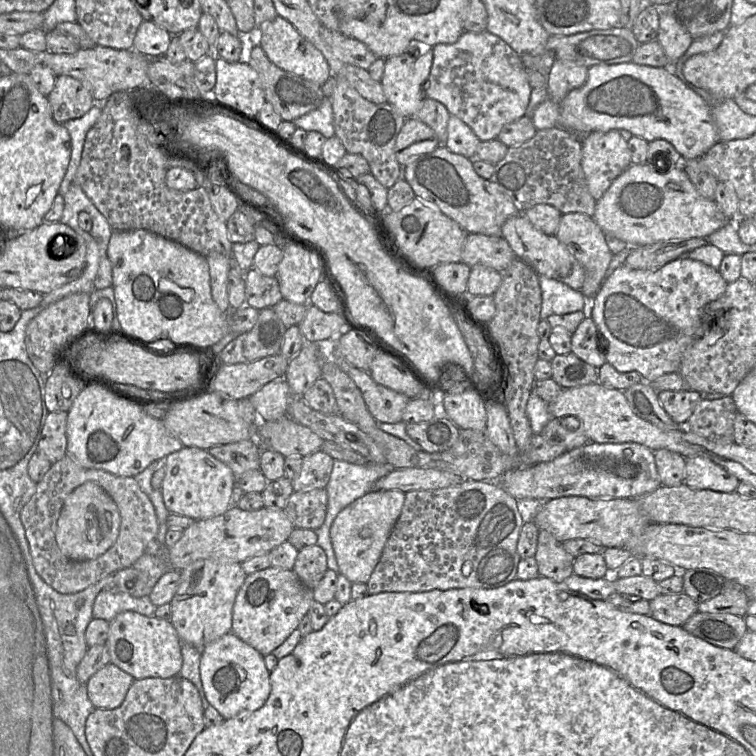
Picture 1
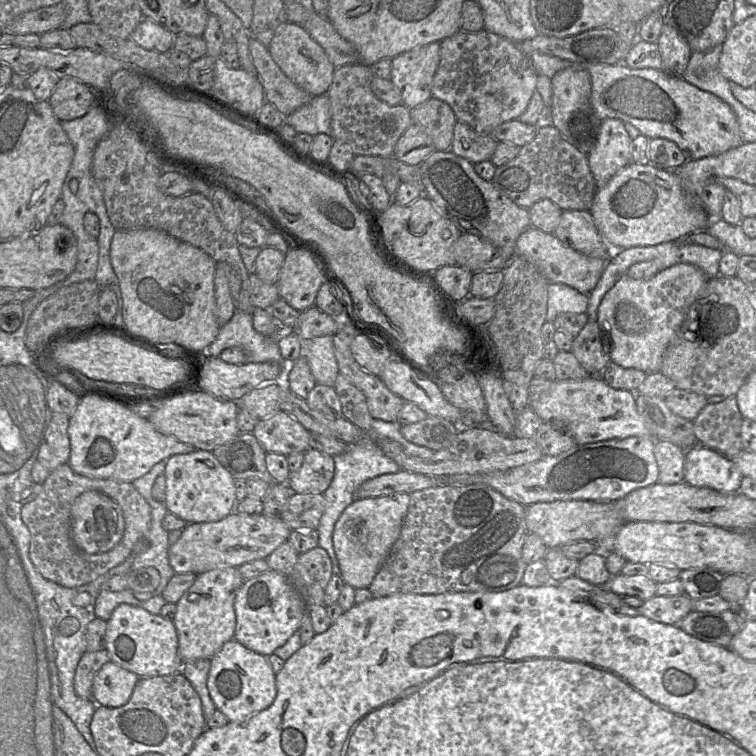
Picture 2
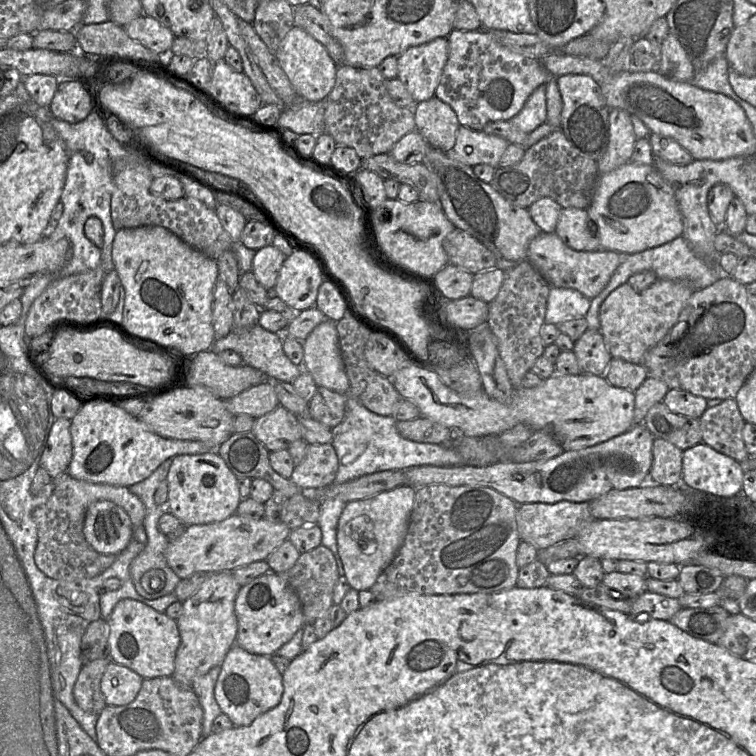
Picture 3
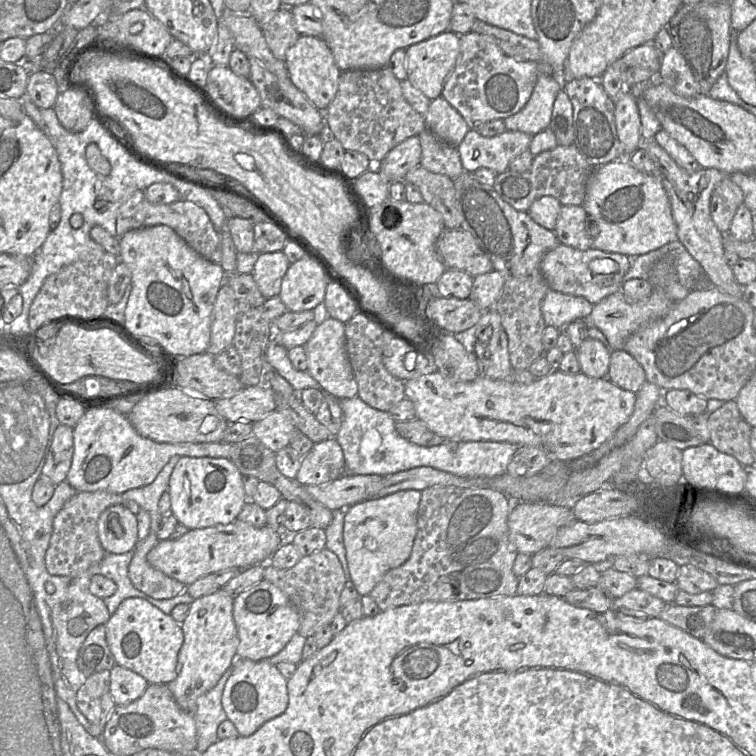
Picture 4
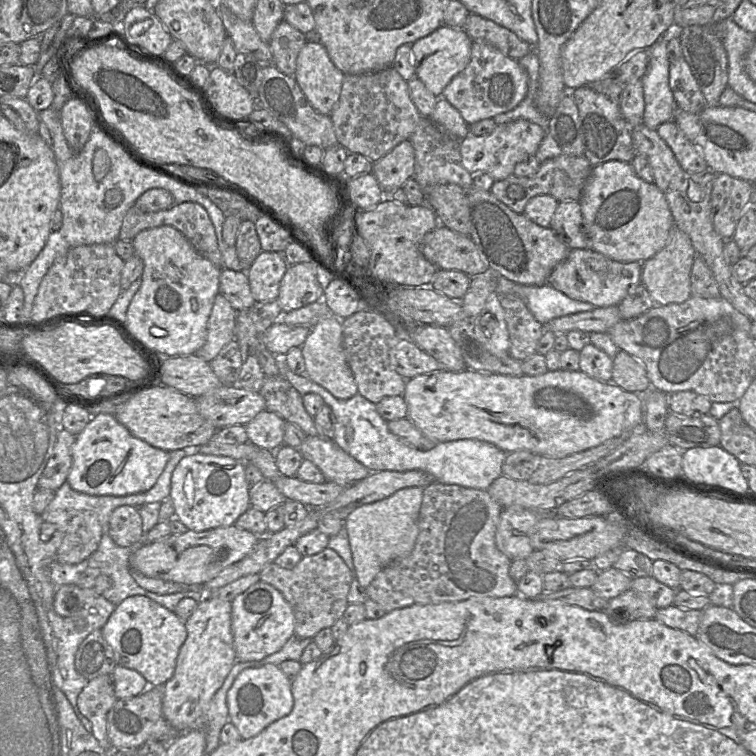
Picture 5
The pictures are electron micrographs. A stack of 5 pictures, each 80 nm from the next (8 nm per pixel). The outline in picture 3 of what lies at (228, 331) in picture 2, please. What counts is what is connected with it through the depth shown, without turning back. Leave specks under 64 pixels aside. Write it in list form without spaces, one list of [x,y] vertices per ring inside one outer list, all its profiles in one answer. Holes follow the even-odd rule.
[[[259,324],[248,329],[235,329],[225,337],[215,340],[210,350],[220,354],[225,350],[233,350],[243,358],[243,364],[259,369],[271,381],[283,381],[293,384],[302,373],[302,366],[294,365],[283,350],[283,335],[265,330]]]

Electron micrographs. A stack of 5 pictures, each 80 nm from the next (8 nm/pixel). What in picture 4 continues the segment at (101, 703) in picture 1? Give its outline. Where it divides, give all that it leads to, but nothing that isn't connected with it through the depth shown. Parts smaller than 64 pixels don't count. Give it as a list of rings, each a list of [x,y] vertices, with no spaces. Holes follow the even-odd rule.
[[[120,665],[110,670],[110,693],[116,705],[126,705],[138,699],[149,682],[140,674]]]

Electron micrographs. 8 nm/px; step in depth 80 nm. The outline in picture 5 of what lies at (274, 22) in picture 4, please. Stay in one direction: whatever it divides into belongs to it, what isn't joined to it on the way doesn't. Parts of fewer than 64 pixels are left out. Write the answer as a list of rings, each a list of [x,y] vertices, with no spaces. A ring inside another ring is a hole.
[[[282,20],[274,30],[269,42],[273,64],[276,68],[288,76],[293,76],[297,56],[307,40],[307,35]]]

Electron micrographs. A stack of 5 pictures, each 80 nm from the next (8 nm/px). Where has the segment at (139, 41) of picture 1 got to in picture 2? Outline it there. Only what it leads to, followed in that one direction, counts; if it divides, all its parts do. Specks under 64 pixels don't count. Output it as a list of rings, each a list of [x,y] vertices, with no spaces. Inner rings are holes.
[[[142,19],[129,38],[144,49],[168,54],[175,35],[150,19]]]

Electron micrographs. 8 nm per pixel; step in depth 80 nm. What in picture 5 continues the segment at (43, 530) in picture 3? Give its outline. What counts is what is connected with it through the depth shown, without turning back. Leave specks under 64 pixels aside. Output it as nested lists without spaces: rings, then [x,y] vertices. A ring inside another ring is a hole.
[[[82,511],[74,516],[57,551],[63,564],[78,564],[96,551],[102,537],[102,526],[96,513]]]

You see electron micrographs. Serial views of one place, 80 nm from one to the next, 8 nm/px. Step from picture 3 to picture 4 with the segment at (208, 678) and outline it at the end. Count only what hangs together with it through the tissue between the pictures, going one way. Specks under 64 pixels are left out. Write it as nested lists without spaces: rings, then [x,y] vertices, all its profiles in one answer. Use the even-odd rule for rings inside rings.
[[[232,666],[223,673],[211,690],[197,699],[194,712],[197,729],[197,754],[203,753],[218,741],[217,728],[221,722],[227,719],[222,706],[222,694],[231,673]]]

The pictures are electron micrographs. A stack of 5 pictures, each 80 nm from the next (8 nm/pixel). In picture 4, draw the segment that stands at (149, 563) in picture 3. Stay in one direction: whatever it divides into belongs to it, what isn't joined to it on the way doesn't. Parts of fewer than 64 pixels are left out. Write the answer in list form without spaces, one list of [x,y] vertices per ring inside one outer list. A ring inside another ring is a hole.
[[[144,510],[149,513],[151,518],[150,531],[144,540],[138,541],[134,549],[134,555],[129,565],[129,578],[135,588],[153,598],[173,598],[185,593],[187,586],[165,575],[148,563],[147,554],[159,540],[156,536],[158,531],[152,527],[154,519],[151,511]]]

